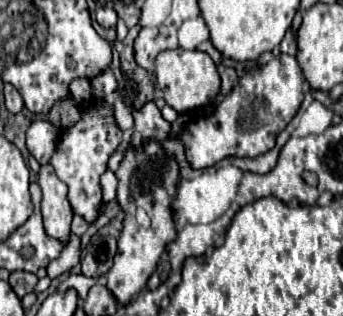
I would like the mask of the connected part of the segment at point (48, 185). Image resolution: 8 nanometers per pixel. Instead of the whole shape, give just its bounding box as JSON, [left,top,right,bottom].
[39,164,71,246]

